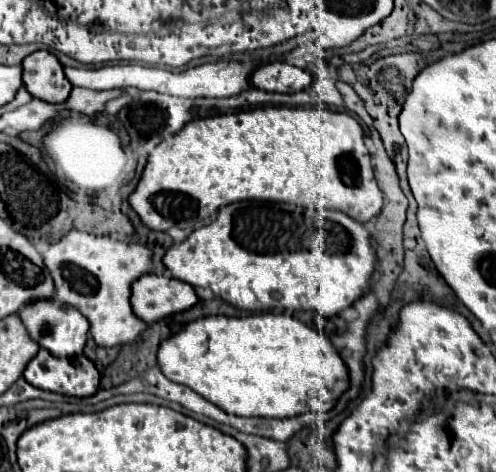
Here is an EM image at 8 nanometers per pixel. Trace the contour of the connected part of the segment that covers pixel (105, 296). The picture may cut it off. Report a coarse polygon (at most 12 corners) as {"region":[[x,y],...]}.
{"region":[[71,230],[43,252],[55,300],[101,348],[149,328],[131,284],[153,272],[135,242]]}

